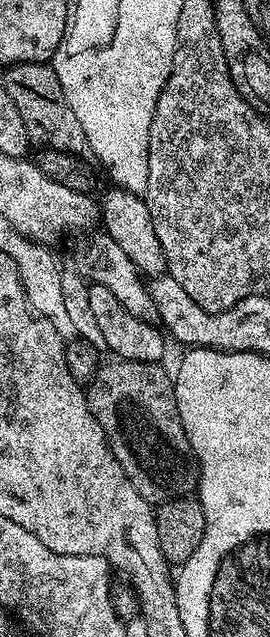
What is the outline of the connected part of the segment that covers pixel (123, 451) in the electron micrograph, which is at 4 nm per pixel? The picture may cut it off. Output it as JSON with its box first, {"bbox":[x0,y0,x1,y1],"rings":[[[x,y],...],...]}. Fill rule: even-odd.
{"bbox":[85,358,199,506],"rings":[[[118,358],[112,361],[112,364],[104,363],[99,367],[85,391],[89,410],[106,434],[121,470],[125,470],[125,478],[129,478],[129,482],[133,482],[133,490],[137,490],[137,494],[141,494],[141,498],[153,506],[174,500],[177,496],[191,496],[197,488],[199,461],[195,459],[193,446],[189,446],[185,426],[181,426],[181,414],[177,414],[172,373],[166,372],[162,363],[133,362]]]}

